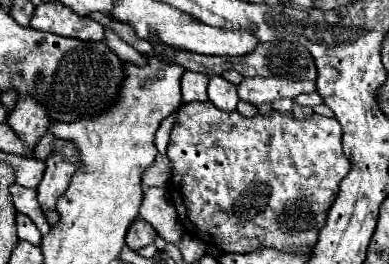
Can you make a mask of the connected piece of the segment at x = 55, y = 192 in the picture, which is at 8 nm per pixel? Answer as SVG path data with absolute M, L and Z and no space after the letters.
M50 155L50 159L46 159L44 179L36 189L38 203L42 209L56 207L56 201L64 195L74 173L76 173L76 167L70 165L62 155Z

